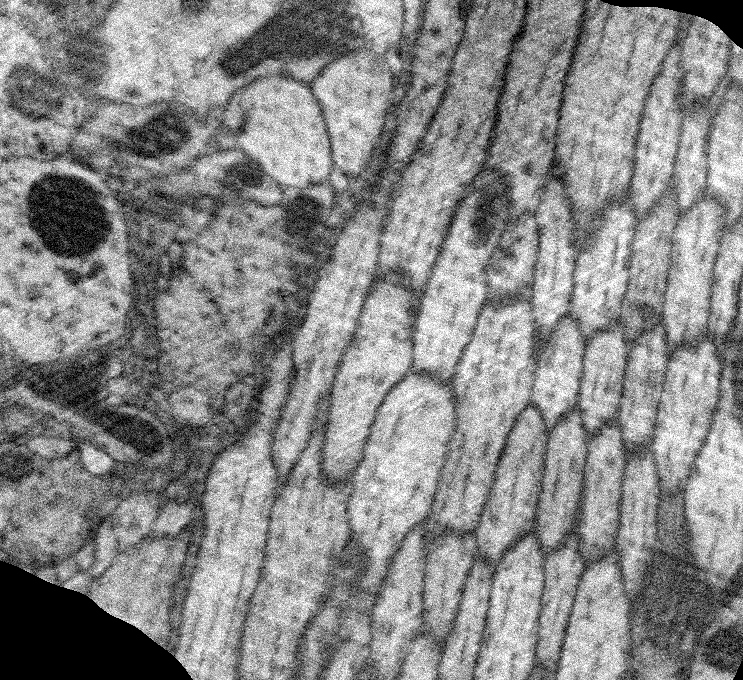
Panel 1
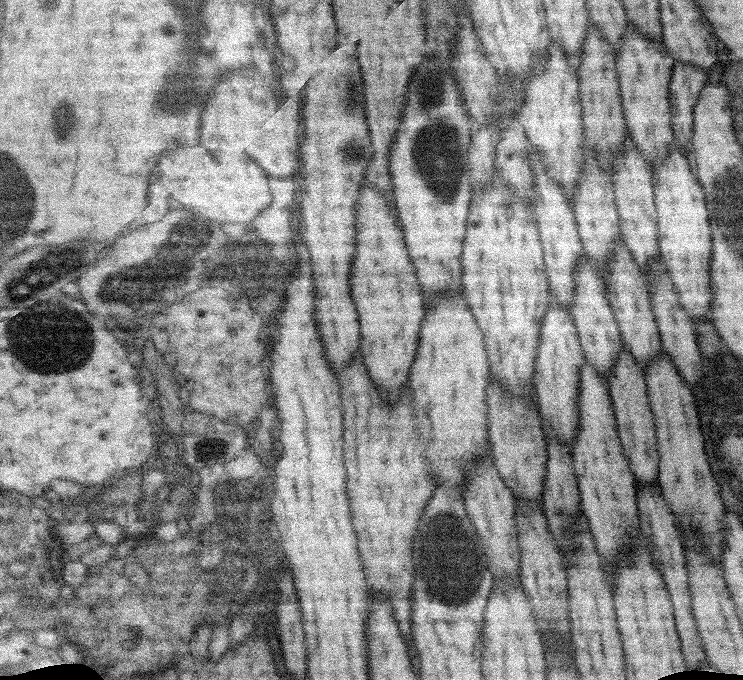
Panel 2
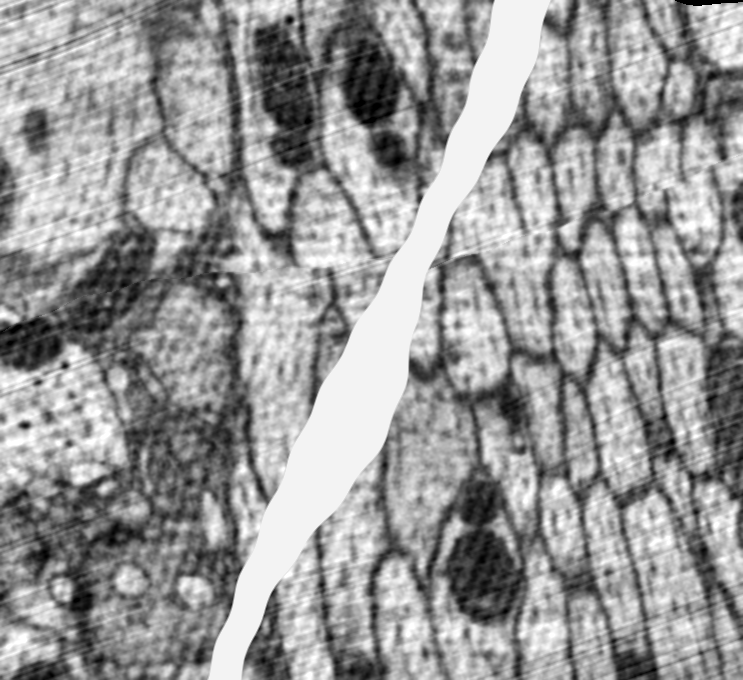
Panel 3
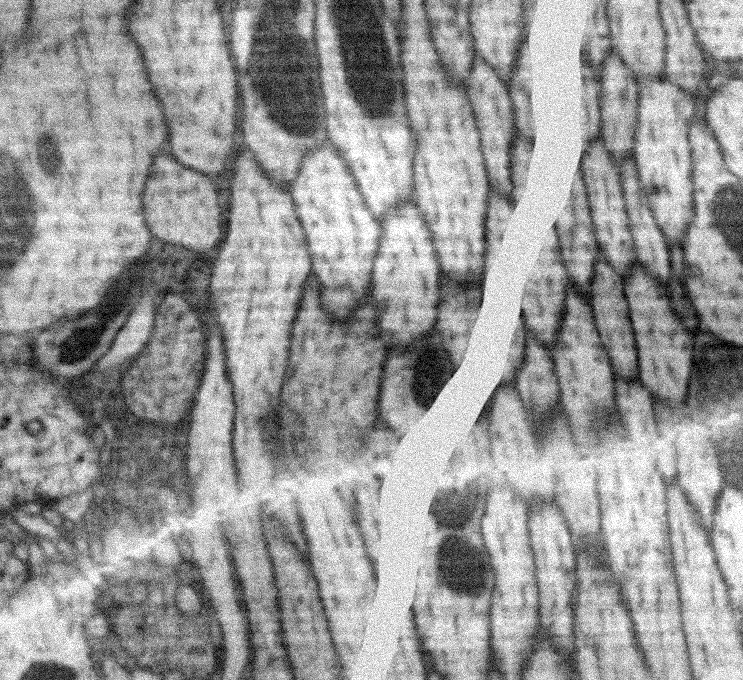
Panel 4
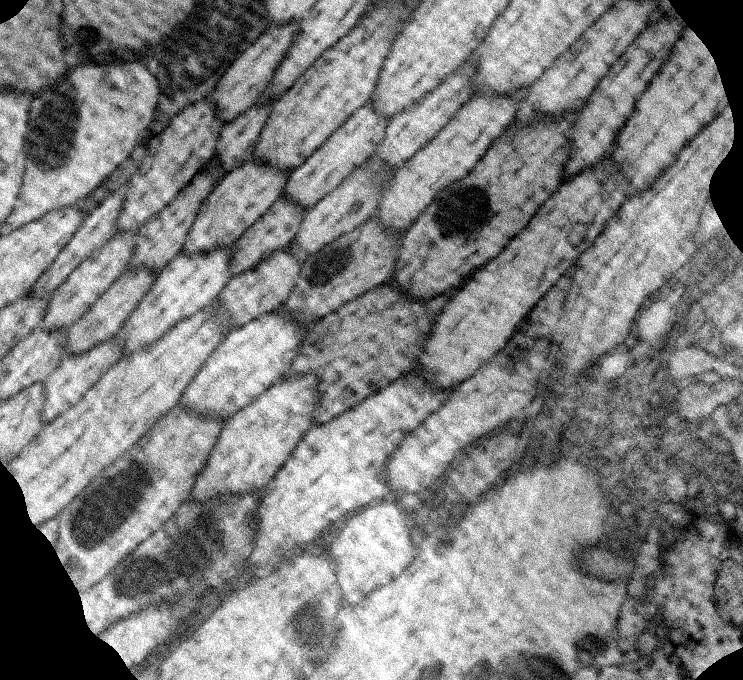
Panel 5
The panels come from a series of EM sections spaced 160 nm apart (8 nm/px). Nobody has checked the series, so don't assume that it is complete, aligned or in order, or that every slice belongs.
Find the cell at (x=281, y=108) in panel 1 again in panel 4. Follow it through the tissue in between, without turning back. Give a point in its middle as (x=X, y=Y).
(x=181, y=206)

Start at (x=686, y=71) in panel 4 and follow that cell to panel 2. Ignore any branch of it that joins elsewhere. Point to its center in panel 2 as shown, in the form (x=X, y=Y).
(x=687, y=82)

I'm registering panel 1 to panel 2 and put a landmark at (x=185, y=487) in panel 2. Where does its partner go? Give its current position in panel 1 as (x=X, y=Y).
(x=131, y=411)

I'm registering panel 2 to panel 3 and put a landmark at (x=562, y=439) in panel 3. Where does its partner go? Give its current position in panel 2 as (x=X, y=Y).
(x=528, y=422)

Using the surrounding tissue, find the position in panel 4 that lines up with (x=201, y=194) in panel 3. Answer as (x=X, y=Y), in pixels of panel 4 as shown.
(x=216, y=198)

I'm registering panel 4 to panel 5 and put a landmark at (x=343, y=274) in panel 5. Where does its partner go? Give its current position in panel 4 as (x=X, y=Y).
(x=411, y=354)

